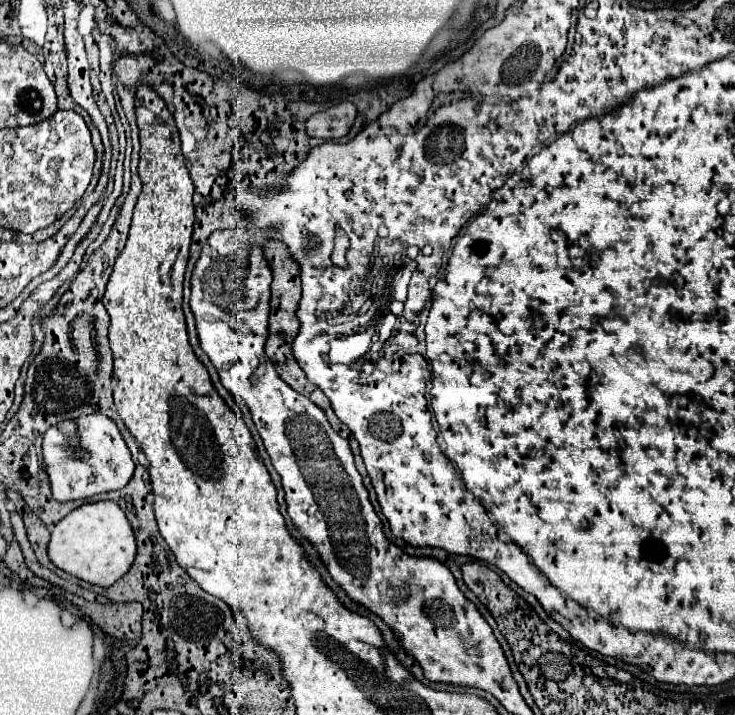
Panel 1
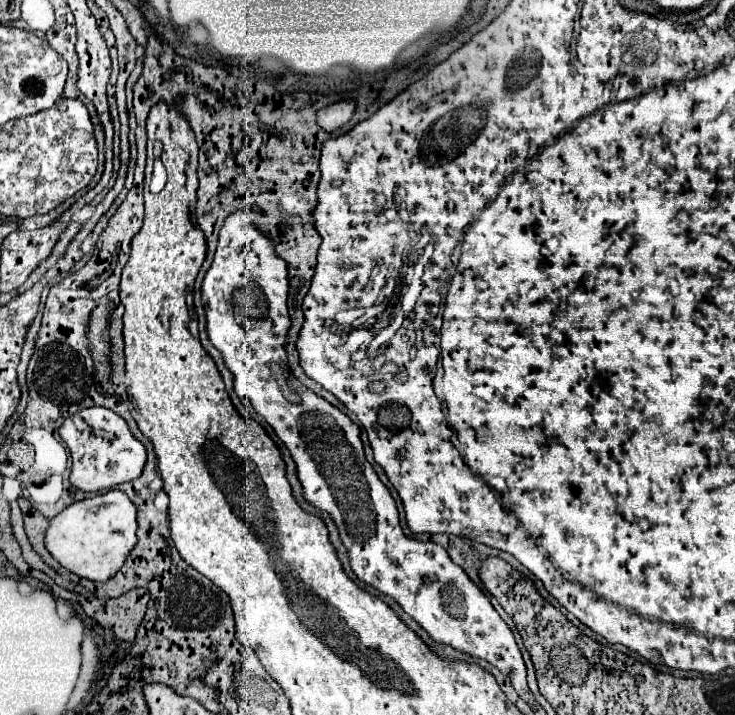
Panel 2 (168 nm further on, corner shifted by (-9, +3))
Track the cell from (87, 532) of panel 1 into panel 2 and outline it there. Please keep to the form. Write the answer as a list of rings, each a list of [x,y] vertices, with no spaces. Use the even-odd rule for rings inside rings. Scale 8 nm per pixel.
[[[109,490],[93,498],[85,498],[67,506],[57,518],[51,520],[45,534],[45,546],[51,556],[79,578],[95,582],[111,580],[117,570],[127,562],[131,550],[137,544],[137,510],[135,504],[121,492]]]

